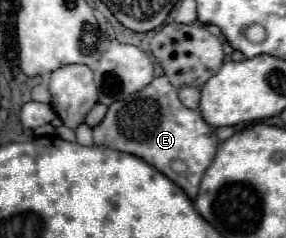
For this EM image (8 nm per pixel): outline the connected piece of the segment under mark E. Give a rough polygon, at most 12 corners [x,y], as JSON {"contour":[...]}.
{"contour":[[164,76],[110,104],[94,144],[140,156],[192,200],[216,130]]}

